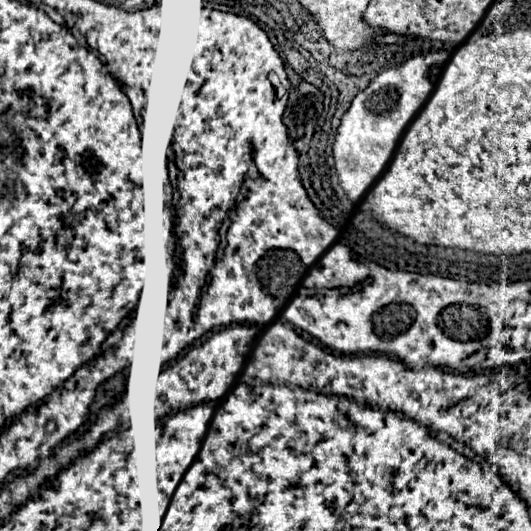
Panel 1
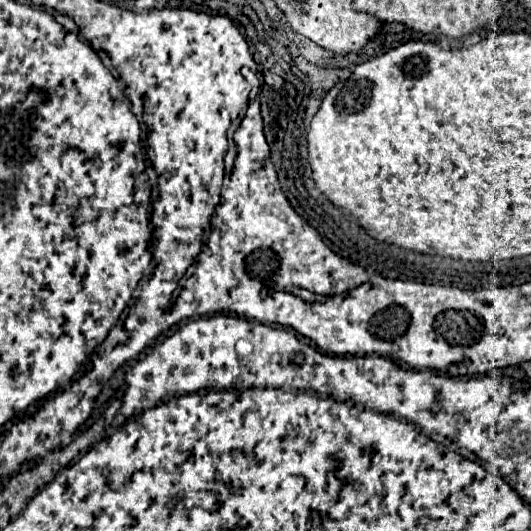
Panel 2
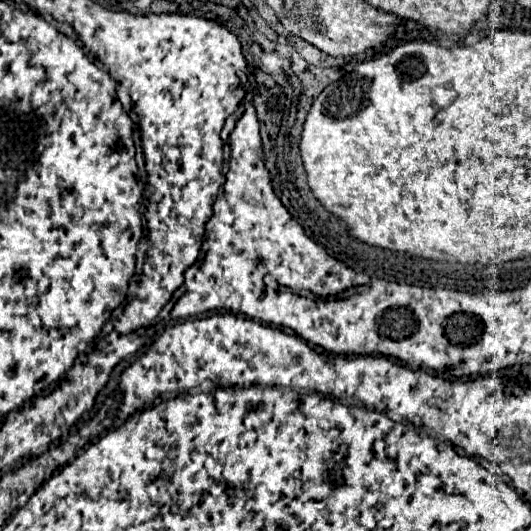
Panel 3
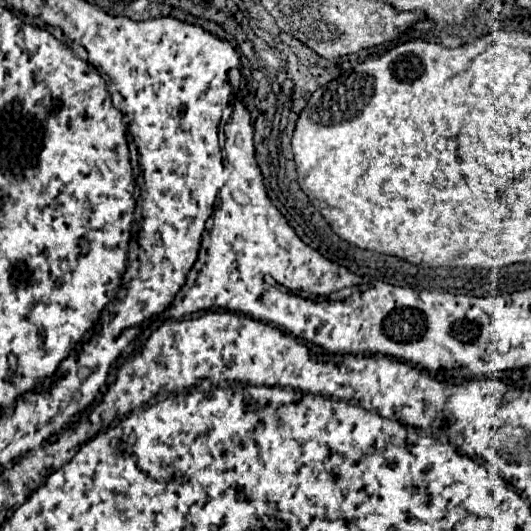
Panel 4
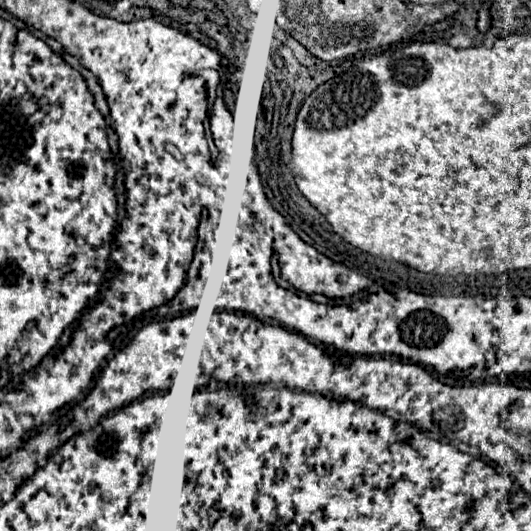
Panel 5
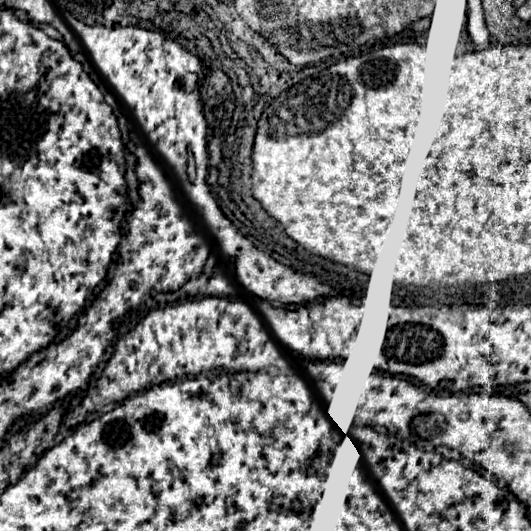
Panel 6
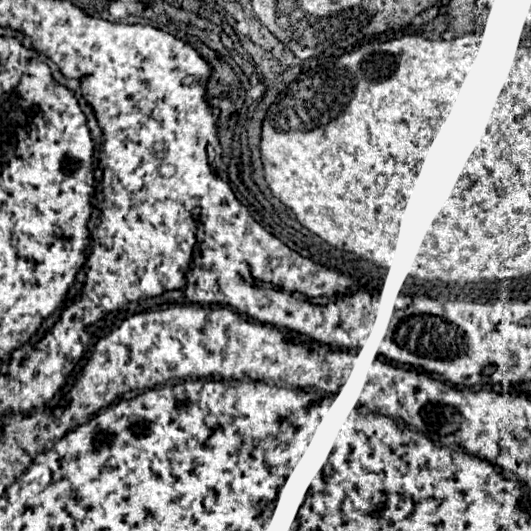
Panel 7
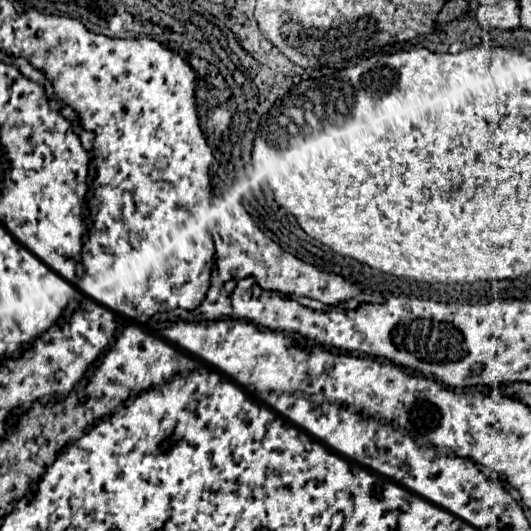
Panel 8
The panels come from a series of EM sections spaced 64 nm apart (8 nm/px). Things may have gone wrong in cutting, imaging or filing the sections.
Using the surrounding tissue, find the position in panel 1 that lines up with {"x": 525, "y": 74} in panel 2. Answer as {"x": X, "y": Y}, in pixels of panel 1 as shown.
{"x": 529, "y": 70}

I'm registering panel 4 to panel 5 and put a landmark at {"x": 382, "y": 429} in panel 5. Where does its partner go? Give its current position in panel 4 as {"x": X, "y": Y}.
{"x": 374, "y": 428}

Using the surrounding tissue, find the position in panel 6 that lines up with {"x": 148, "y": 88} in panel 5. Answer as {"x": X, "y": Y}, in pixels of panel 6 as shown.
{"x": 136, "y": 95}

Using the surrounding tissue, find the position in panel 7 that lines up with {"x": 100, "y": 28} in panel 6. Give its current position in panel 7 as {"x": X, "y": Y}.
{"x": 108, "y": 19}

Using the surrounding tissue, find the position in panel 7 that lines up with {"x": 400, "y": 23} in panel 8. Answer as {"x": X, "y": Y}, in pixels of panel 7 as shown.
{"x": 393, "y": 10}

